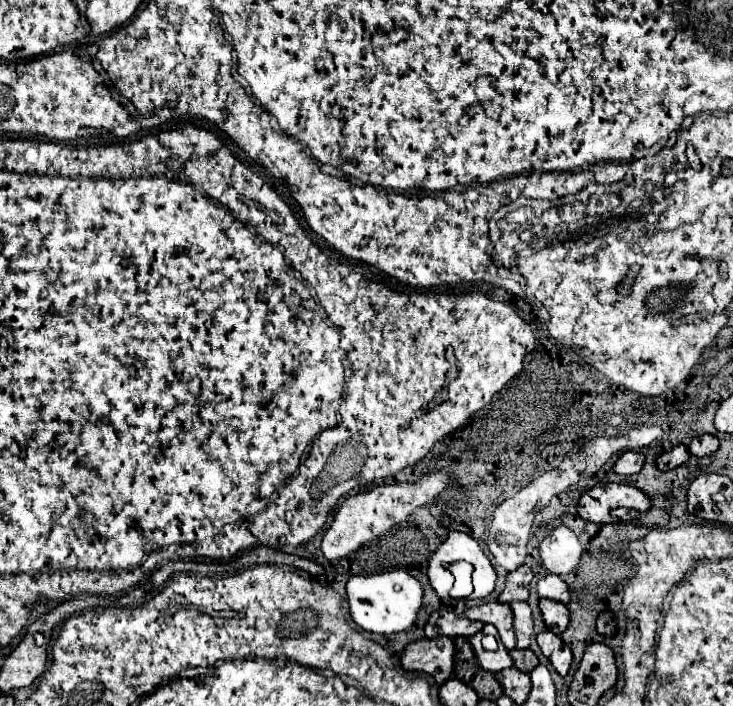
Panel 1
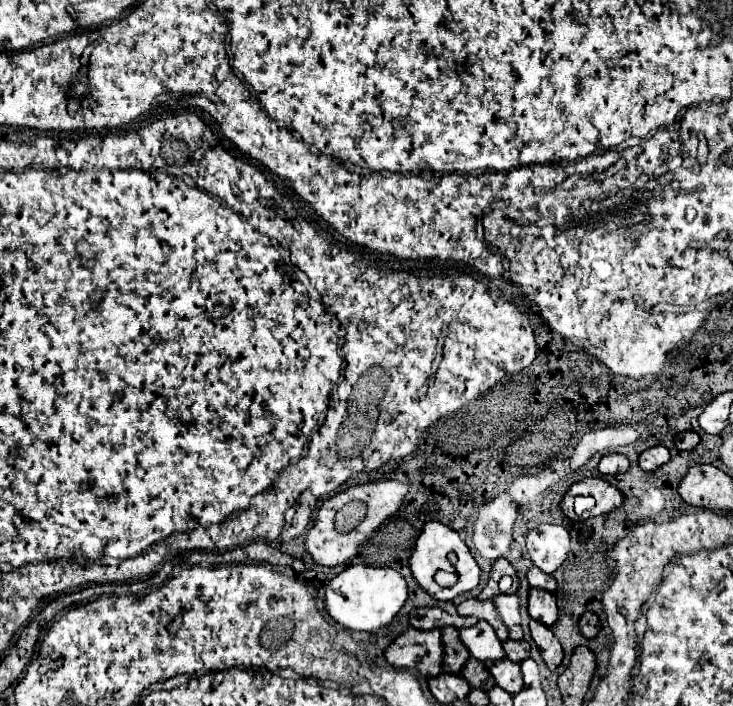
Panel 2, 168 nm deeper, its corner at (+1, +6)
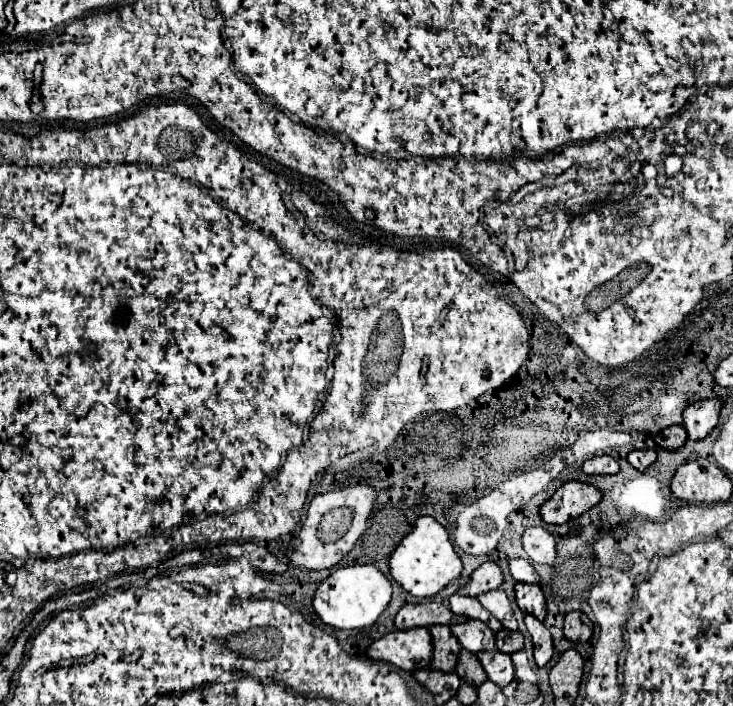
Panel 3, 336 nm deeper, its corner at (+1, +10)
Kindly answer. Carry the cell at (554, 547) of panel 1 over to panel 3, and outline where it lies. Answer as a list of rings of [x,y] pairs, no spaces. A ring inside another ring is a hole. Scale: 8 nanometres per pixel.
[[[527,528],[523,534],[523,548],[537,564],[553,564],[557,558],[555,536],[547,528]]]

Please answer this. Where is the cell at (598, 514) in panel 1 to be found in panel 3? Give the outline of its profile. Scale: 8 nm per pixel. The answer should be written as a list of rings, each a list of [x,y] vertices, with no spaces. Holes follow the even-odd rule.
[[[569,480],[543,506],[541,518],[549,524],[565,524],[601,502],[601,490],[593,484]]]

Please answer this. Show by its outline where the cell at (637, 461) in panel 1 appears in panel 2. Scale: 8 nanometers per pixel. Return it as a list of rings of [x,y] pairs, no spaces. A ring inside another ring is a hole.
[[[607,454],[599,460],[597,470],[601,474],[619,474],[619,472],[627,472],[629,470],[629,460],[623,454]]]

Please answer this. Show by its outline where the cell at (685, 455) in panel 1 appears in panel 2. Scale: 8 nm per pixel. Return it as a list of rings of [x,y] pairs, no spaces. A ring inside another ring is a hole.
[[[653,446],[649,450],[645,450],[643,454],[639,454],[639,468],[645,472],[653,472],[655,468],[663,466],[665,462],[669,462],[669,450],[665,446]]]

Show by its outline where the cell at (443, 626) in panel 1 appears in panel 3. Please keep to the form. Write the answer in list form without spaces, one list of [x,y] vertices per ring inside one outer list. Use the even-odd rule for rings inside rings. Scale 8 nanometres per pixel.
[[[419,602],[419,604],[405,604],[397,616],[395,616],[395,626],[399,630],[407,628],[417,628],[417,626],[433,626],[433,624],[459,624],[469,620],[467,616],[453,614],[443,602]]]

